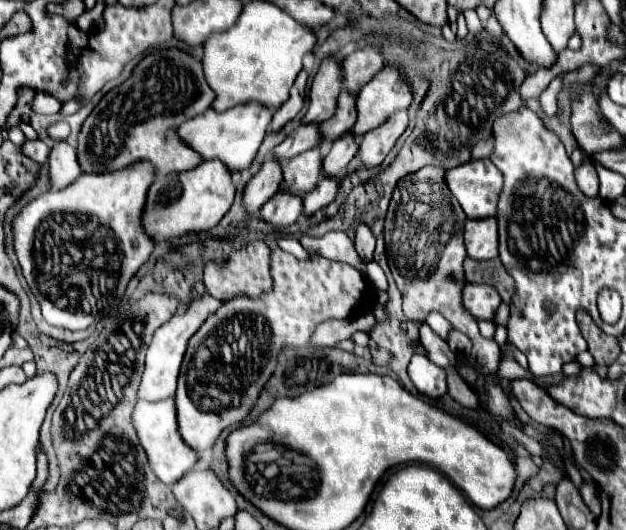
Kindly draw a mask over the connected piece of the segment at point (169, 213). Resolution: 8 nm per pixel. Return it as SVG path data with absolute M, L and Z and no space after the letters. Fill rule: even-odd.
M203 161L195 169L185 173L169 173L165 177L157 177L147 191L145 207L141 213L141 223L145 233L153 239L173 241L189 233L211 231L221 217L229 211L235 197L235 185L231 173L223 167L221 161Z

